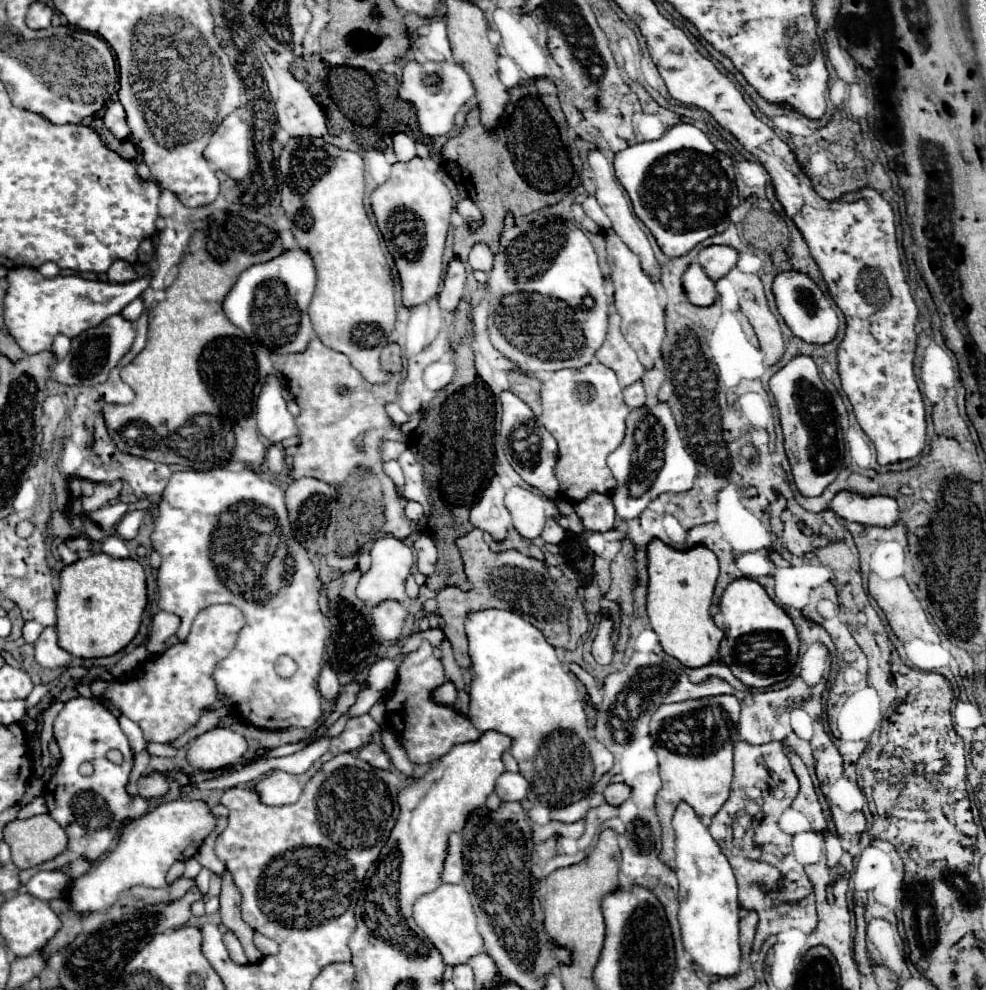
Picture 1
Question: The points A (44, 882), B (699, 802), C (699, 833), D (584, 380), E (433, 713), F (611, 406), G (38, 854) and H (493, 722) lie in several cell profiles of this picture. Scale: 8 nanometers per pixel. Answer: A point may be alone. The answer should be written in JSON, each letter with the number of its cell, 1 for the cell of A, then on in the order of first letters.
{"A":1,"B":2,"C":3,"D":4,"E":5,"F":4,"G":6,"H":7}

